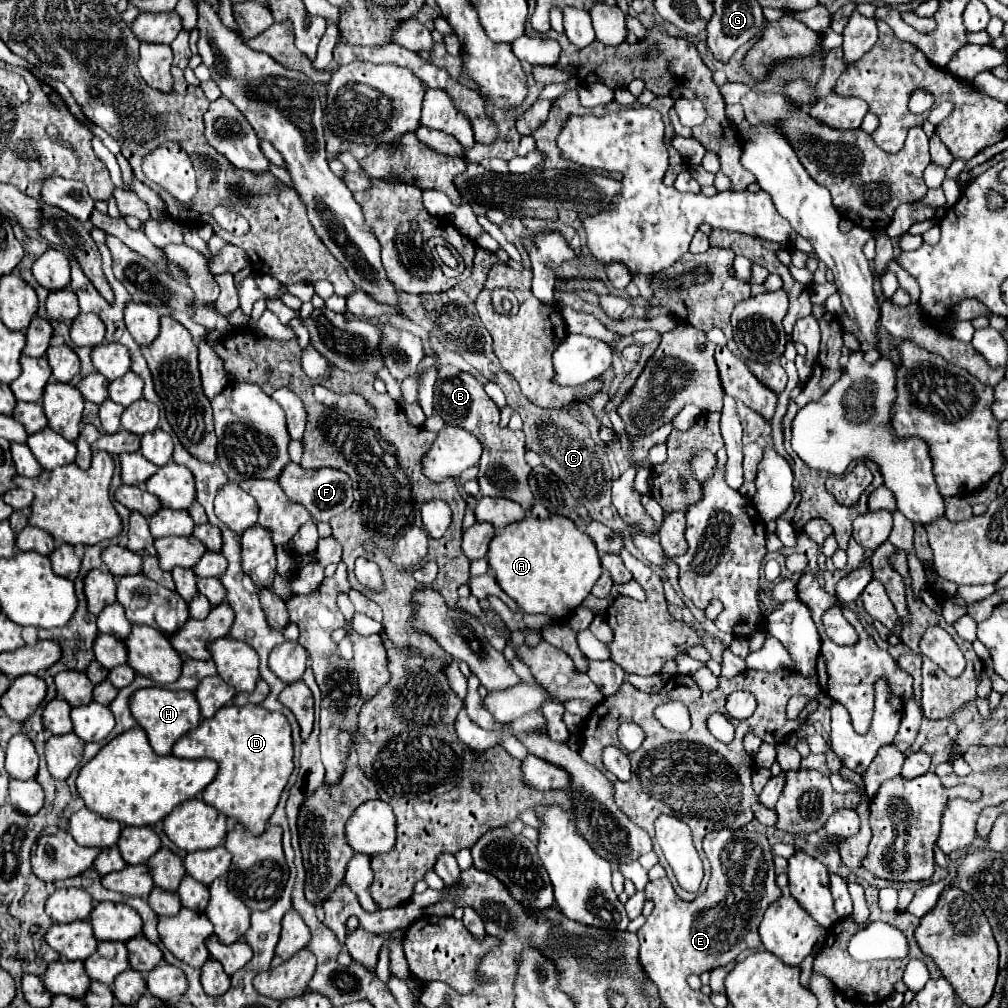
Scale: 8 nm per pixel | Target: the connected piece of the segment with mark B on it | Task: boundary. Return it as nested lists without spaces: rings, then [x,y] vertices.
[[[439,367],[439,377],[435,383],[435,413],[441,415],[447,425],[457,425],[467,429],[483,443],[483,455],[479,461],[481,493],[489,497],[513,499],[525,511],[529,511],[533,495],[527,485],[531,467],[523,459],[525,435],[523,431],[511,431],[511,429],[499,427],[499,407],[487,397],[487,393],[483,391],[483,383],[479,383],[469,373],[453,373],[451,369]]]

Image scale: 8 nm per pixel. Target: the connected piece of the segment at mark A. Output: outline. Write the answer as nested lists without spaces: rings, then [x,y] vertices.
[[[551,515],[547,519],[525,517],[521,521],[515,521],[515,523],[507,525],[489,543],[487,561],[489,561],[489,567],[495,573],[495,579],[497,579],[499,587],[511,599],[517,601],[521,611],[525,611],[525,613],[545,613],[551,619],[563,619],[571,611],[575,611],[583,603],[583,599],[591,593],[591,587],[597,583],[597,579],[603,573],[601,561],[599,561],[599,555],[597,555],[597,549],[595,549],[595,543],[591,541],[591,537],[587,533],[579,531],[571,519],[559,517],[559,515],[555,515],[555,517]]]

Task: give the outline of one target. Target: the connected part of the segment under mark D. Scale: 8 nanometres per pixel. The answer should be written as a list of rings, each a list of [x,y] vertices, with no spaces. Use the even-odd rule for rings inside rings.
[[[225,705],[221,707],[215,717],[203,719],[201,725],[187,735],[181,737],[181,741],[175,743],[173,755],[181,759],[213,759],[219,765],[219,773],[209,787],[203,791],[205,803],[217,807],[223,815],[239,819],[239,823],[245,825],[247,831],[253,835],[261,835],[269,823],[269,817],[273,815],[281,793],[289,781],[289,775],[293,773],[293,741],[291,741],[291,725],[287,717],[279,711],[269,711],[261,705]]]

